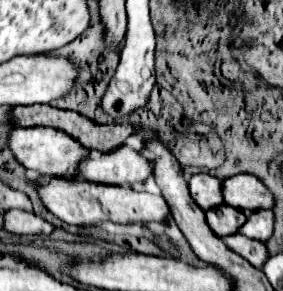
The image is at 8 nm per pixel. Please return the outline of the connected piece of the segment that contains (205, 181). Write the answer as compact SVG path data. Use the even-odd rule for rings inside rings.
M206 173L192 175L190 193L192 193L192 199L196 199L196 205L202 211L208 211L212 207L220 207L224 203L222 181L212 177L212 175L206 175Z

